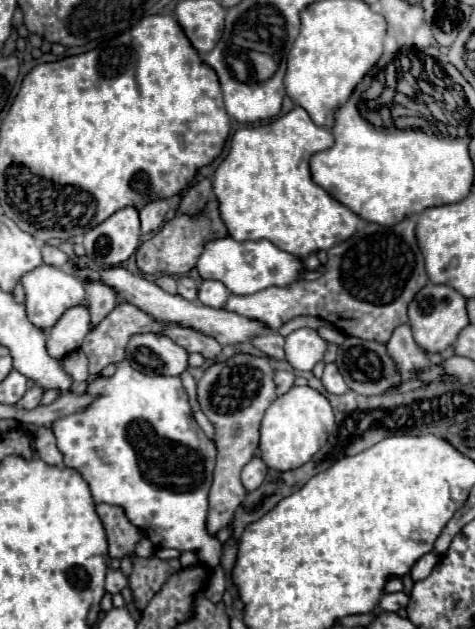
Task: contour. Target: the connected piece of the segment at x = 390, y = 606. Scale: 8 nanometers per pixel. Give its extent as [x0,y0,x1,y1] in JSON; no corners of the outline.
[379,591,409,611]

